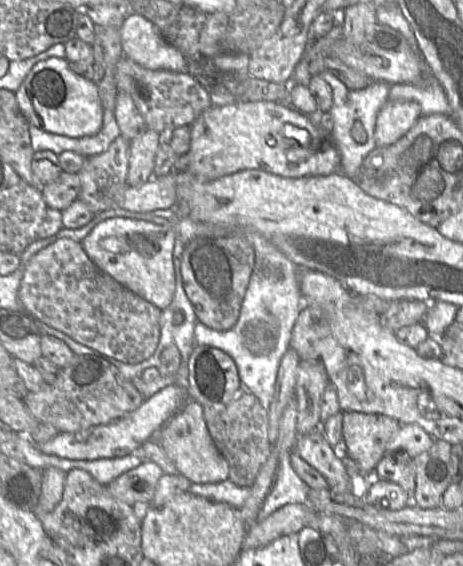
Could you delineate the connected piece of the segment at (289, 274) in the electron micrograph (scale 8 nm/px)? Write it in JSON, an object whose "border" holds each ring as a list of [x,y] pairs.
{"border":[[[255,231],[244,236],[255,252],[255,264],[240,309],[239,318],[228,331],[213,330],[195,322],[194,342],[199,346],[217,348],[234,361],[242,391],[253,394],[265,409],[272,403],[280,361],[290,348],[294,324],[303,308],[299,271],[281,251]]]}

